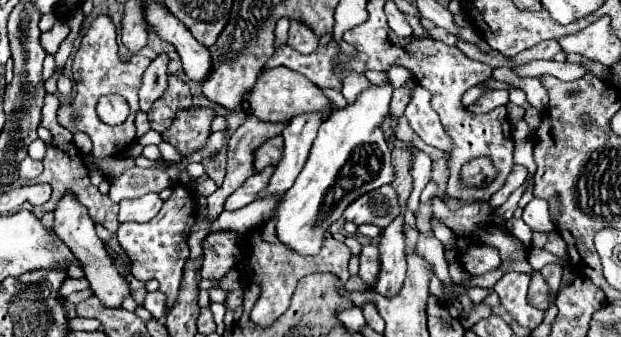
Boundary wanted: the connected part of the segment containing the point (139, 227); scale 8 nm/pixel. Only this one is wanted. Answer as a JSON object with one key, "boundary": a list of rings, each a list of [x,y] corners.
{"boundary":[[[177,185],[173,187],[171,197],[163,203],[157,217],[153,217],[147,223],[135,223],[133,227],[131,223],[123,223],[119,225],[119,231],[117,231],[117,241],[119,245],[123,245],[123,251],[131,261],[131,275],[141,281],[157,279],[161,283],[159,291],[165,293],[167,297],[165,305],[169,311],[177,299],[183,267],[185,267],[185,261],[189,259],[189,245],[185,237],[195,223],[195,211],[197,211],[195,193],[183,185]]]}

